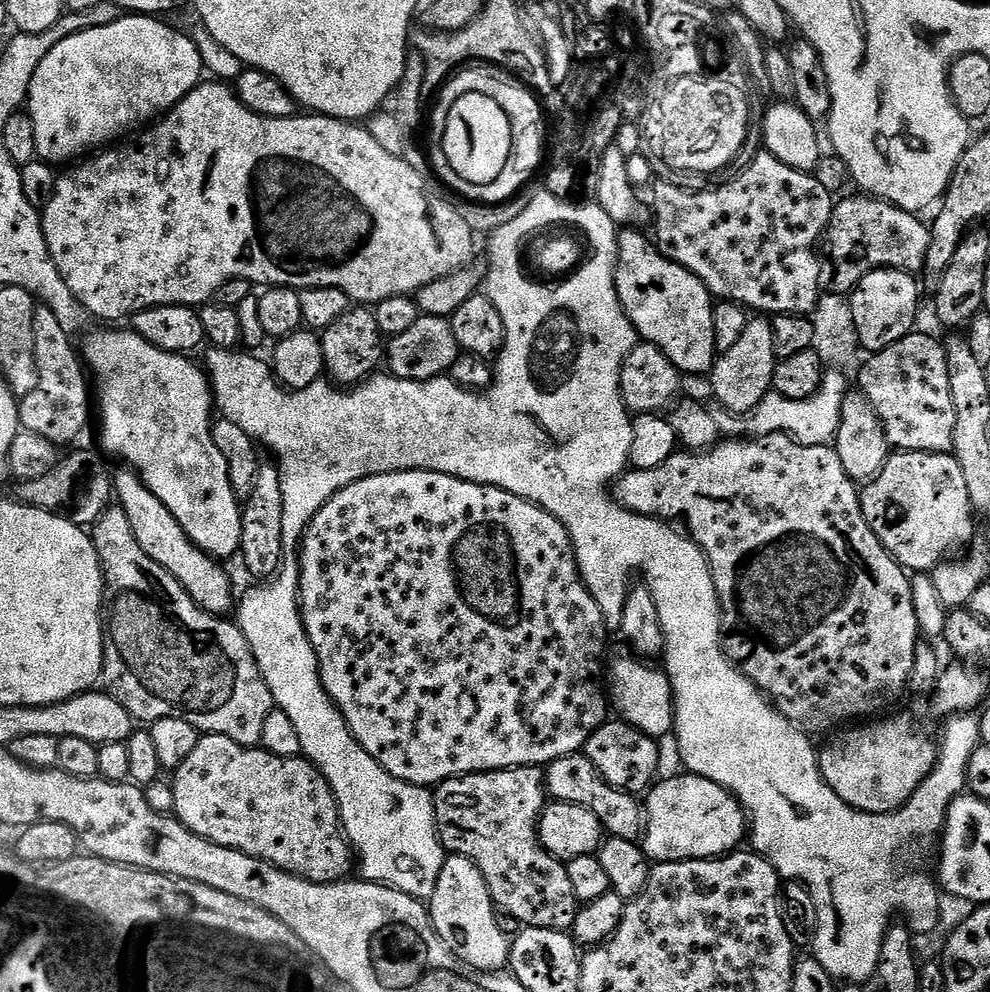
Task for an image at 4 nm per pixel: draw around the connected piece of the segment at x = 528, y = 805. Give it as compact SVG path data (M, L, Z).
M539 767L530 768L502 768L499 772L474 772L471 776L455 776L453 780L443 780L435 785L434 799L436 802L436 829L440 835L440 843L443 844L445 853L454 856L465 856L482 870L482 878L486 878L486 886L492 895L492 902L501 913L513 916L517 925L525 928L549 928L559 932L568 932L571 929L578 911L578 901L574 894L574 886L570 886L570 874L565 861L554 859L542 846L538 821L546 807L546 789L544 786L544 772Z

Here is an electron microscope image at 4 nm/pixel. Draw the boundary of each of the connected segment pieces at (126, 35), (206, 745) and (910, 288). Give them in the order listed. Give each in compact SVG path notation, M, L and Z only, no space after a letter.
M124 14L106 26L58 42L42 58L32 75L34 100L36 96L32 121L39 159L53 166L79 161L124 138L119 136L131 128L155 121L201 83L200 75L205 75L206 69L195 40L187 31L162 21L154 16Z
M201 735L198 746L174 769L170 783L174 816L194 834L218 846L233 848L270 862L292 876L332 884L343 880L354 868L354 853L341 835L340 811L326 778L303 755L282 758L257 746L243 748L229 736Z
M879 268L863 276L850 296L859 347L865 353L875 354L909 335L917 327L916 311L920 308L920 292L922 288L917 277L898 268Z

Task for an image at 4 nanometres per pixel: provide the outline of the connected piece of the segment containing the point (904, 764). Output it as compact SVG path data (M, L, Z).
M910 717L880 719L884 718L837 731L831 737L833 740L818 752L820 773L830 790L850 807L870 814L886 814L902 808L914 790L918 790L921 782L932 773L938 751L937 741L928 740L924 732L916 732Z

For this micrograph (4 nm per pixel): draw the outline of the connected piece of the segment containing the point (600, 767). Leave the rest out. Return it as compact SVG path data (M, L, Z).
M612 718L598 730L594 730L594 734L590 734L582 751L586 758L590 758L590 762L594 762L594 770L598 770L598 774L603 780L610 782L610 786L623 792L644 794L653 783L652 775L660 764L660 748L656 744L659 744L657 737L642 734L642 730L619 718Z

